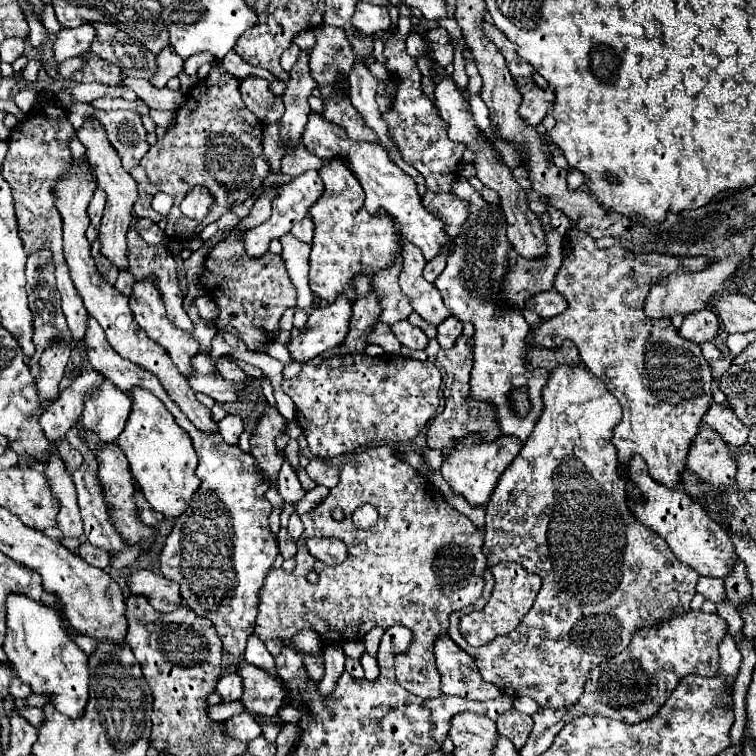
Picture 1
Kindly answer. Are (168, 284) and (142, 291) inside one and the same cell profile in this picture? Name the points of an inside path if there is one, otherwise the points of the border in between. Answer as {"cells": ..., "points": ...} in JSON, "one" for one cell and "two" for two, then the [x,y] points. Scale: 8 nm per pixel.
{"cells":"two","points":[[136,280],[141,281],[142,279],[153,277],[162,294],[168,319],[178,329],[181,329],[181,332],[185,332],[186,335],[193,335]]}

